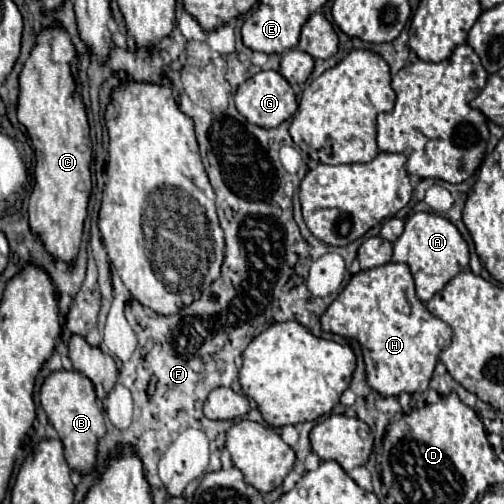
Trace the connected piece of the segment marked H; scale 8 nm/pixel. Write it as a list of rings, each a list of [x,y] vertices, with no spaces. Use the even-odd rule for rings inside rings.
[[[387,262],[383,266],[361,270],[359,274],[355,274],[321,316],[321,328],[349,340],[357,340],[361,344],[367,368],[367,384],[381,396],[399,396],[401,392],[425,392],[429,388],[429,380],[433,376],[441,350],[451,344],[451,328],[425,308],[425,304],[415,294],[409,266],[397,262]]]

